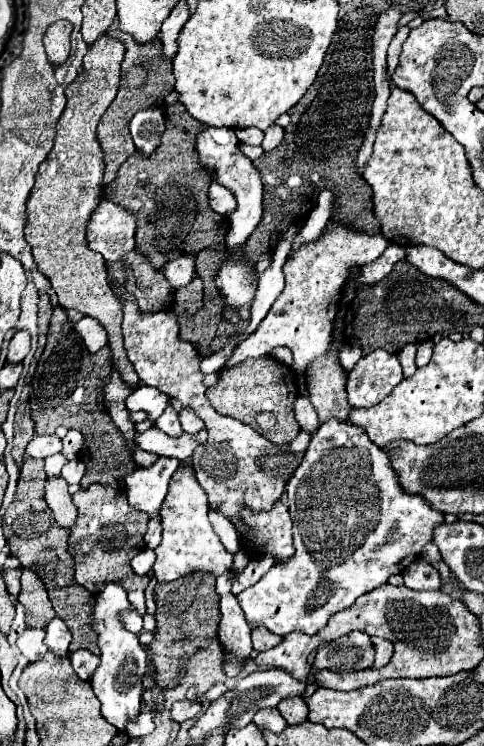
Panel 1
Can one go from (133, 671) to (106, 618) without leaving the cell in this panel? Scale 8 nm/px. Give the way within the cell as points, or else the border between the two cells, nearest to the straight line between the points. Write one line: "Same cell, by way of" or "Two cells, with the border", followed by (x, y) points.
Same cell, by way of (128, 657)

